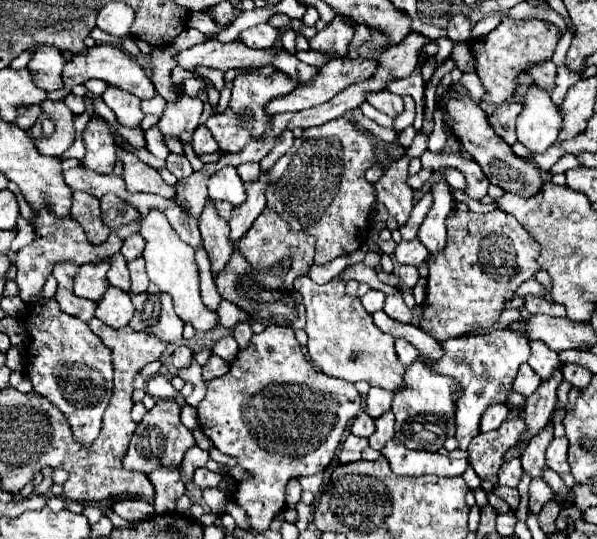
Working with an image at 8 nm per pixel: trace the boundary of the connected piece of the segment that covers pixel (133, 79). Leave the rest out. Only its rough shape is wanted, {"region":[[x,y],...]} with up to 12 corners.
{"region":[[110,44],[72,56],[66,90],[100,78],[120,90],[156,92],[134,58]]}

